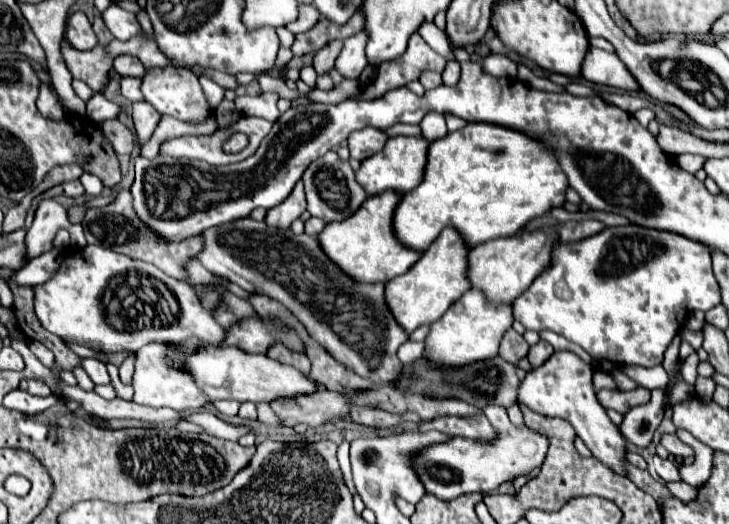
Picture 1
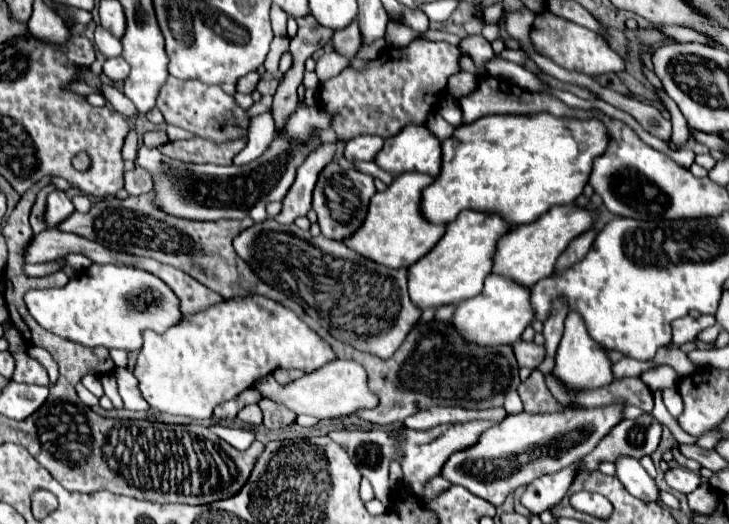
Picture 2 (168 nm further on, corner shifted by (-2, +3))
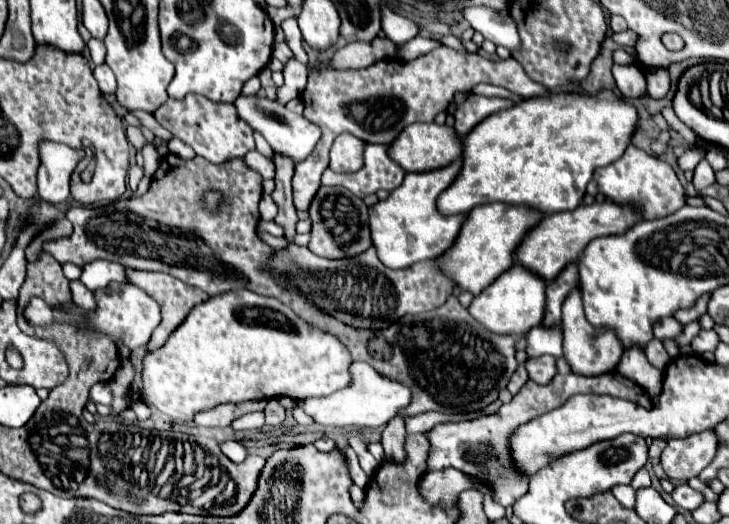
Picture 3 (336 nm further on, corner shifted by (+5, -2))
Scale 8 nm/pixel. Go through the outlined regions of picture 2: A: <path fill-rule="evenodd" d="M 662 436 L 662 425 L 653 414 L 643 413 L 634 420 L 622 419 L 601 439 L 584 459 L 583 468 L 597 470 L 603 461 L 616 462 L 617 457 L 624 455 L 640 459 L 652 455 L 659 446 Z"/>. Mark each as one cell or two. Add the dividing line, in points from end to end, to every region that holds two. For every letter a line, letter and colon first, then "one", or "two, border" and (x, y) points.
A: one

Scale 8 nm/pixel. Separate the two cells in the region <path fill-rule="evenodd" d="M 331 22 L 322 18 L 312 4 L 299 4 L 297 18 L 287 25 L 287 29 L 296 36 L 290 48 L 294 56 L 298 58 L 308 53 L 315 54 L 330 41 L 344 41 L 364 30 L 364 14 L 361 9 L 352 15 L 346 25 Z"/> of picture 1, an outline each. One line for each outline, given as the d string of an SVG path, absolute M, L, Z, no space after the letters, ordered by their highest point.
M299 4L298 16L295 18L295 21L287 25L287 29L297 36L297 34L312 29L320 18L319 11L317 11L312 4Z
M357 10L352 15L351 20L346 25L336 25L325 18L320 18L317 24L309 31L297 34L293 42L292 53L296 58L320 51L324 45L330 41L344 41L347 37L356 35L357 32L364 30L364 14L362 10Z

